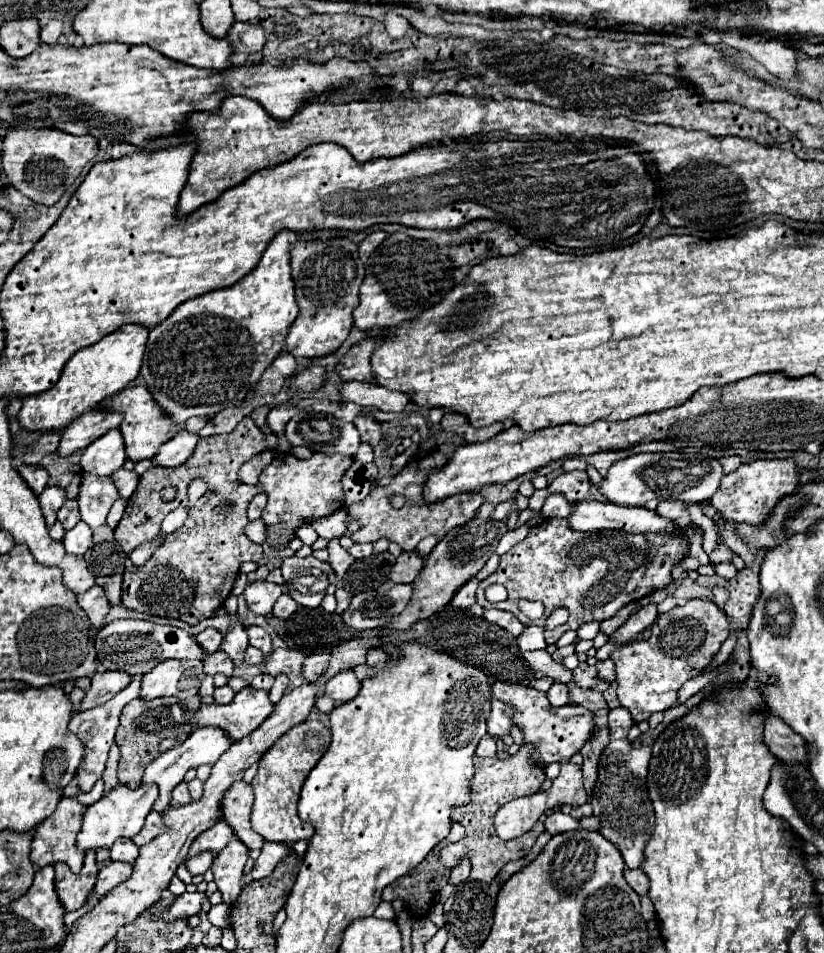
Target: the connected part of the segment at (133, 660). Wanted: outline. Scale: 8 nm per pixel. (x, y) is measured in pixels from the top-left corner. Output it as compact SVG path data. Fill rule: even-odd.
M113 620L105 624L95 636L95 650L105 670L127 672L137 678L145 676L153 668L153 662L161 662L169 658L203 660L207 656L203 646L199 646L199 642L193 636L189 636L185 630L171 624L155 624L149 620Z

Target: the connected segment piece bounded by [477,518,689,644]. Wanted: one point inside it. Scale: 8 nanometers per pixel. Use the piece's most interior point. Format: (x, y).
(593, 574)

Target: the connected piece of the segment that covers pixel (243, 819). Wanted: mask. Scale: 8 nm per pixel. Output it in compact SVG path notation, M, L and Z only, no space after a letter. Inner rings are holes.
M243 780L235 782L235 786L231 786L223 796L225 822L233 828L235 836L249 850L255 850L255 848L261 848L265 840L251 828L251 822L249 822L251 804L253 804L253 790L251 790L251 784L247 784Z

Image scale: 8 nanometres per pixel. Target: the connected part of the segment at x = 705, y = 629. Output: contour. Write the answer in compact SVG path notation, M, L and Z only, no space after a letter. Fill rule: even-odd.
M695 598L695 600L689 600L685 606L675 606L661 620L657 620L657 624L653 626L651 638L627 644L611 654L611 658L615 660L615 666L617 666L615 668L617 684L619 684L617 696L619 696L621 706L625 706L631 712L635 722L649 720L649 716L653 712L665 712L667 708L677 704L677 692L683 686L683 682L697 676L705 668L709 668L713 656L719 652L719 648L727 636L729 636L727 616L723 614L723 610L715 602Z

